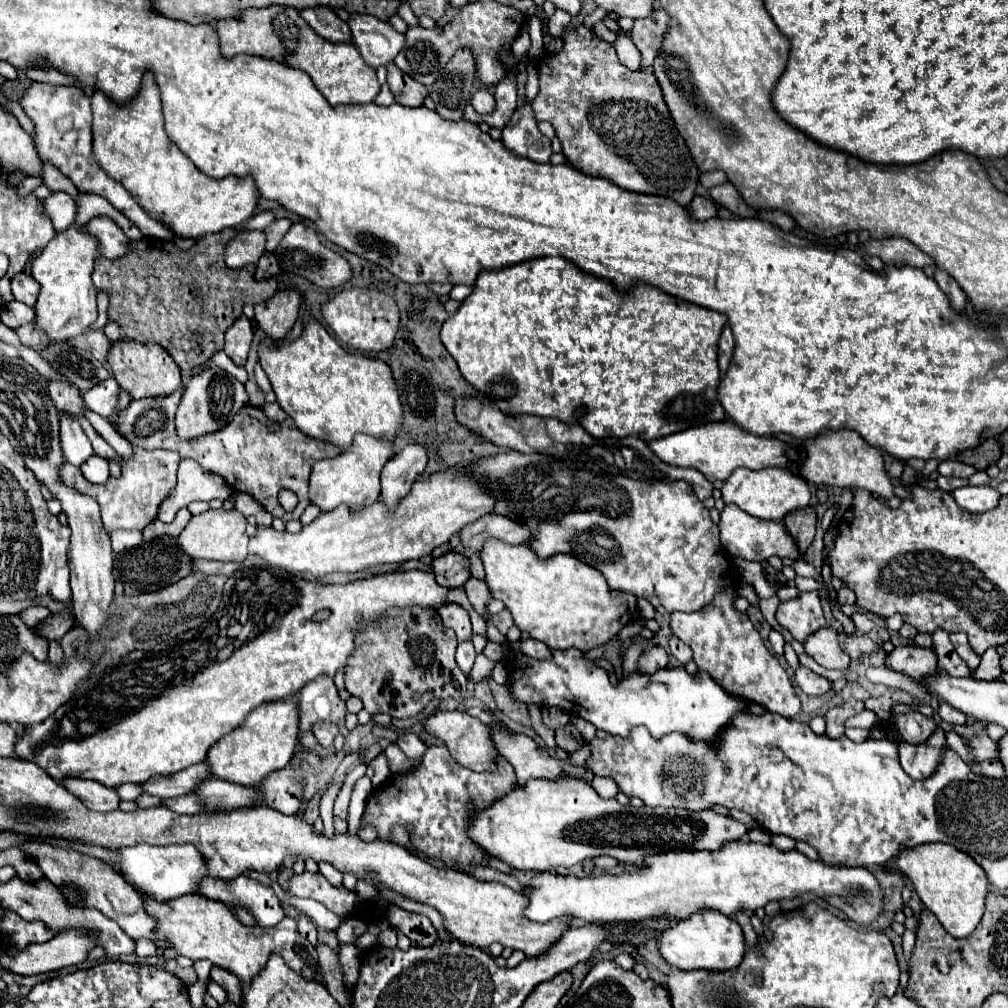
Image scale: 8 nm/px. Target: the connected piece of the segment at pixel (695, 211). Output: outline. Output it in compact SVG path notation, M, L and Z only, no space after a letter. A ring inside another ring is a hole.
M696 195L696 197L692 199L692 203L688 205L688 211L690 211L690 215L692 215L694 219L698 219L698 221L716 217L716 213L718 213L718 211L716 211L716 205L714 205L710 199L700 197L700 195Z

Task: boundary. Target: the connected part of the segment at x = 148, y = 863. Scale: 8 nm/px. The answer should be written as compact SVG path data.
M134 845L126 849L118 849L120 853L120 873L132 885L136 885L146 895L156 901L168 901L186 893L200 893L200 883L208 875L208 865L204 861L204 853L194 849L194 845Z

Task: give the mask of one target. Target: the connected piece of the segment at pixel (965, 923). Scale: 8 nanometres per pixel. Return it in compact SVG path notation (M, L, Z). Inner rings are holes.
M918 845L912 849L902 849L900 857L894 859L894 865L896 863L900 871L910 877L924 907L938 917L942 927L952 937L966 937L976 929L988 895L986 873L980 865L976 865L976 861L952 845Z

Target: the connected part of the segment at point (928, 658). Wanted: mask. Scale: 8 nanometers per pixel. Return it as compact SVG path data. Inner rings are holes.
M896 647L886 655L884 667L904 673L916 681L920 677L928 677L928 673L936 673L936 655L932 649L922 647Z

